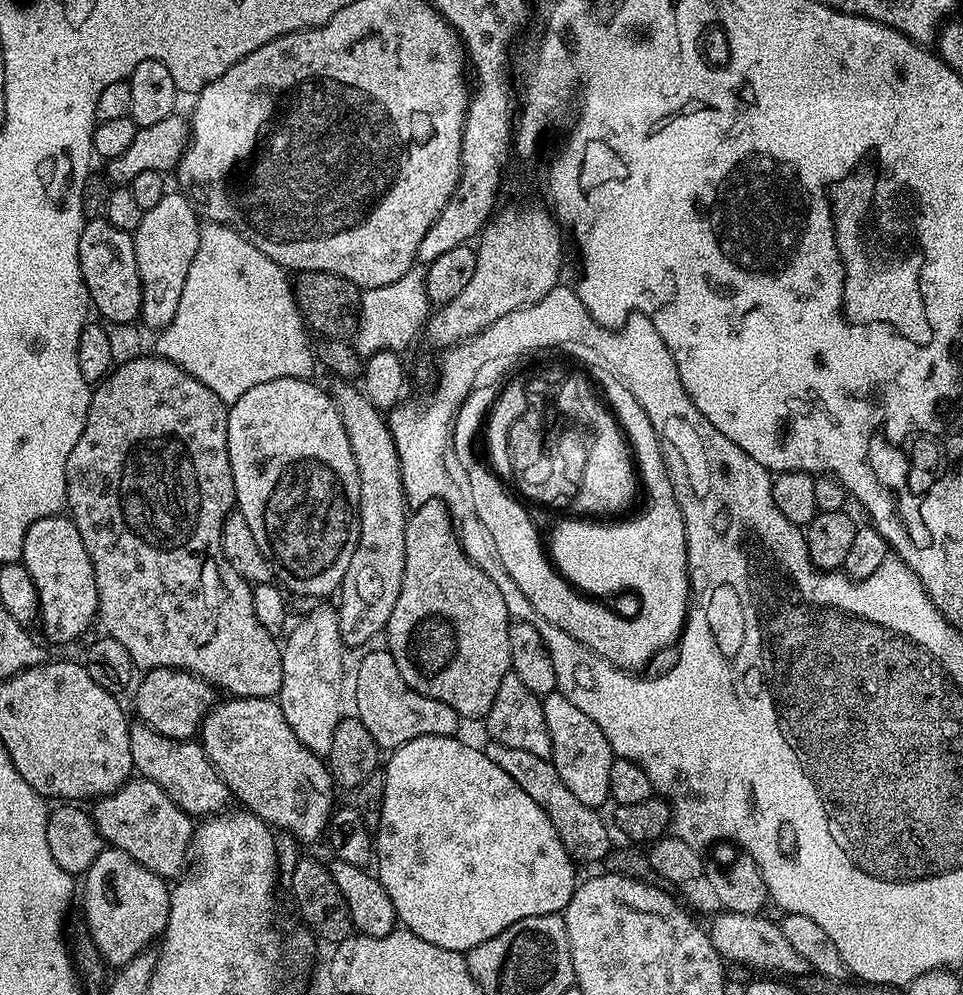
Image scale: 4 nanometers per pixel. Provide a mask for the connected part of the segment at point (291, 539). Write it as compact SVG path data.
M278 378L246 390L228 409L228 453L234 474L235 507L246 518L258 550L272 567L272 575L289 593L328 598L350 570L350 558L360 533L360 487L354 450L346 438L333 397L311 379Z

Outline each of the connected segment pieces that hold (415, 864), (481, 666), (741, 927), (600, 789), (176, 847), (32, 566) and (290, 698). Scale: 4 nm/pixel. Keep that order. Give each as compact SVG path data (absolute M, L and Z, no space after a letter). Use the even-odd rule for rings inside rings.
M423 736L406 742L389 756L392 757L389 760L387 757L386 767L383 769L386 794L382 802L382 818L374 830L374 872L380 877L386 894L390 894L397 921L403 927L418 934L418 938L426 938L426 942L434 942L434 946L442 946L442 950L467 954L471 948L478 946L478 942L486 942L486 938L502 934L502 930L506 930L506 926L514 922L522 922L535 916L563 913L578 883L577 865L562 846L542 806L538 806L538 802L534 802L534 798L530 798L530 794L526 794L526 790L522 790L522 786L518 786L518 782L514 782L514 778L510 778L510 774L506 774L502 766L494 766L483 747L475 748L472 744L463 744L456 736Z
M431 500L415 505L406 526L406 570L402 574L402 590L398 602L394 602L394 614L386 629L387 651L396 659L402 678L418 694L446 702L465 721L487 716L498 686L504 675L510 671L510 617L506 602L502 602L502 590L490 582L474 562L464 553L448 505L443 500Z
M727 910L717 911L712 920L712 928L707 929L714 950L725 961L737 960L748 968L757 968L760 974L775 974L780 978L797 978L809 971L806 958L786 942L786 934L782 934L779 923L774 919L767 920L764 914L742 914Z
M558 690L543 697L543 701L546 730L550 730L552 743L550 759L558 770L558 778L566 782L578 802L597 810L603 809L603 804L610 800L610 766L614 759L610 742L606 742L606 734L598 730L598 722L594 722L594 718L582 714L582 710L578 710L578 706L574 706L574 702L566 699Z
M143 778L129 779L116 792L99 797L90 811L100 837L111 847L142 862L146 870L165 878L176 878L189 867L194 820L164 793L162 786Z
M64 514L47 516L34 522L30 530L26 530L22 563L30 578L34 578L34 586L38 590L38 624L39 627L44 627L43 639L53 640L56 644L68 644L71 640L78 639L91 626L92 620L94 624L100 610L98 586L94 582L94 566L90 562L90 554L86 554L86 546L82 546L82 534L78 534L78 526L74 526L72 519Z
M316 602L312 609L297 622L291 625L287 633L288 641L282 644L282 686L278 693L278 703L286 722L290 722L290 730L298 734L298 742L302 742L317 756L327 757L330 742L334 739L334 726L342 719L340 712L340 695L344 692L344 652L346 645L338 626L338 608L332 602Z

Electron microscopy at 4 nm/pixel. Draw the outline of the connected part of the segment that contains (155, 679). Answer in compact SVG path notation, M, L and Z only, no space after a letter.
M154 668L145 671L135 685L135 692L136 712L140 715L137 717L143 723L149 724L155 732L171 740L192 740L199 733L204 715L218 700L217 689L208 681L174 668Z

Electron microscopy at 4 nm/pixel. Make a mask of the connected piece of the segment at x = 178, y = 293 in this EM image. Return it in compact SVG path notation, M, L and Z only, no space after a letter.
M176 190L165 191L162 202L144 212L134 239L142 286L139 323L145 329L159 330L174 322L178 302L182 299L182 286L186 286L186 274L190 274L190 262L194 262L198 250L201 227L201 217L192 201Z

